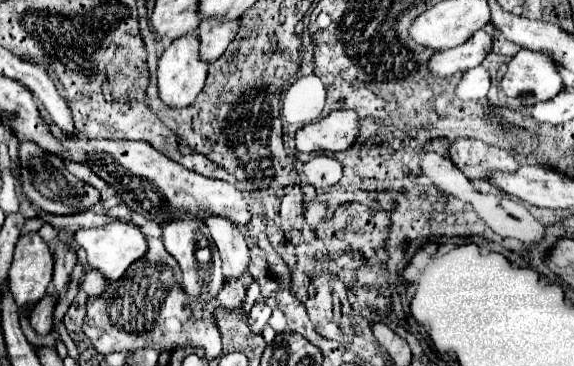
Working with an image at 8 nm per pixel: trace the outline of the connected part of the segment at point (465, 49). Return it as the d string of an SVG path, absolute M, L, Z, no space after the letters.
M476 31L460 47L436 51L428 61L428 71L436 77L450 77L454 73L468 71L468 69L480 65L490 49L492 49L490 35L484 31Z

